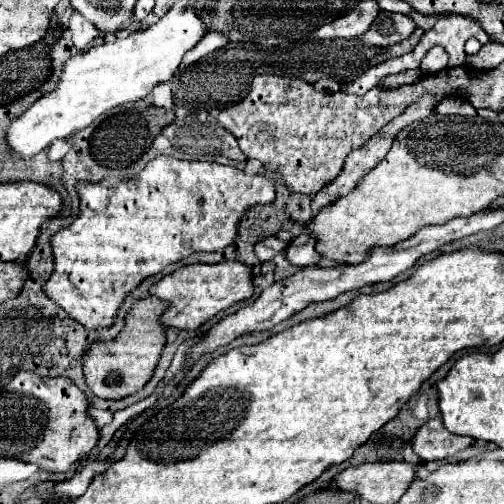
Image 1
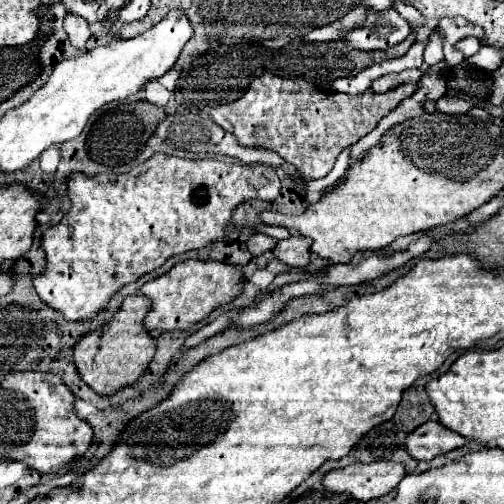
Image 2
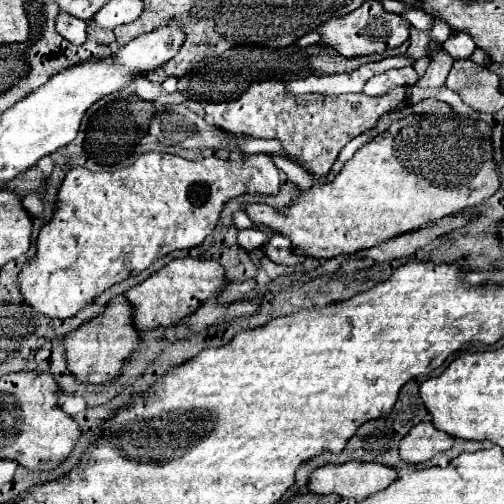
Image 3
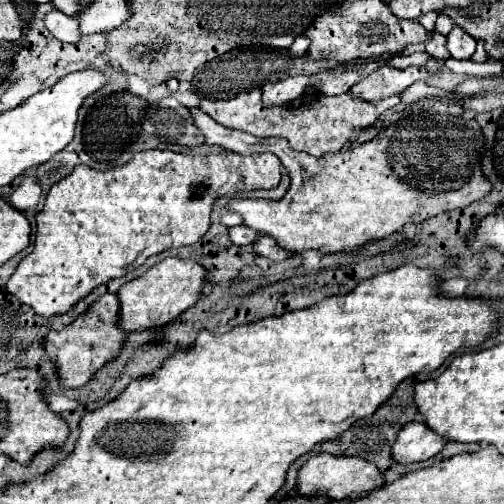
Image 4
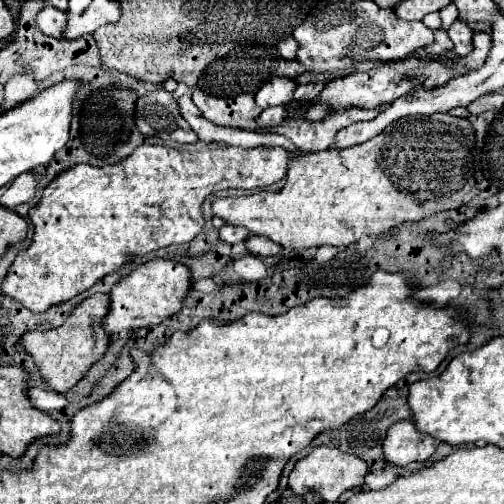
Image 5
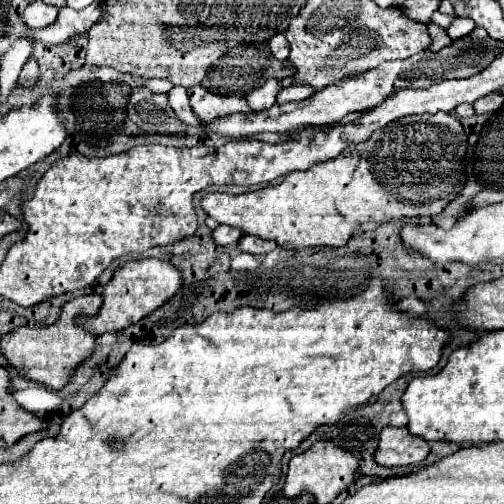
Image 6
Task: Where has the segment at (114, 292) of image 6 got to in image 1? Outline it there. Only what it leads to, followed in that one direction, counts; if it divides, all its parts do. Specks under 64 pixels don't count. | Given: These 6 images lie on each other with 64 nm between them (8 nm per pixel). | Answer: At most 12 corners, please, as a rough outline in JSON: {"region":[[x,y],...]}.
{"region":[[236,260],[186,264],[150,286],[164,328],[196,330],[252,296]]}

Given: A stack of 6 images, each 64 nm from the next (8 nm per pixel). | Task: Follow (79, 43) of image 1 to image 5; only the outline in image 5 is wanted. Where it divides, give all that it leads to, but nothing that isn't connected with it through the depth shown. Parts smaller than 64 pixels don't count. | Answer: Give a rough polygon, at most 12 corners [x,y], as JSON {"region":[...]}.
{"region":[[54,6],[36,14],[40,32],[60,38],[66,14]]}

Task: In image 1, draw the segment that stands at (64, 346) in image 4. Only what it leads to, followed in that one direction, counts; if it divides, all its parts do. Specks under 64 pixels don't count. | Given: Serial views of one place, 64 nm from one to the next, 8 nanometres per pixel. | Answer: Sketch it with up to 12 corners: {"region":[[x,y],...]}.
{"region":[[134,300],[124,328],[84,352],[98,398],[138,392],[166,342],[166,304]]}

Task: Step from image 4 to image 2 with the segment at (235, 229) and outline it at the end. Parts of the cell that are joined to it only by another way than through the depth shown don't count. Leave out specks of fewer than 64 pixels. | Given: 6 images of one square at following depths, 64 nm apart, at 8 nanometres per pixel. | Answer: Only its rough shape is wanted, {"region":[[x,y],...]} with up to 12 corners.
{"region":[[252,234],[246,248],[252,256],[272,250],[276,240]]}

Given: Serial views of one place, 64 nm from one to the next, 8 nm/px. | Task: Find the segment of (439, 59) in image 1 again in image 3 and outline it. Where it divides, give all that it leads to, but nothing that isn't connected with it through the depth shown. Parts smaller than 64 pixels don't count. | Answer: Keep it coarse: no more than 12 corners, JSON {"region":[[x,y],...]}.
{"region":[[434,20],[432,40],[442,44],[450,36],[444,20]]}

